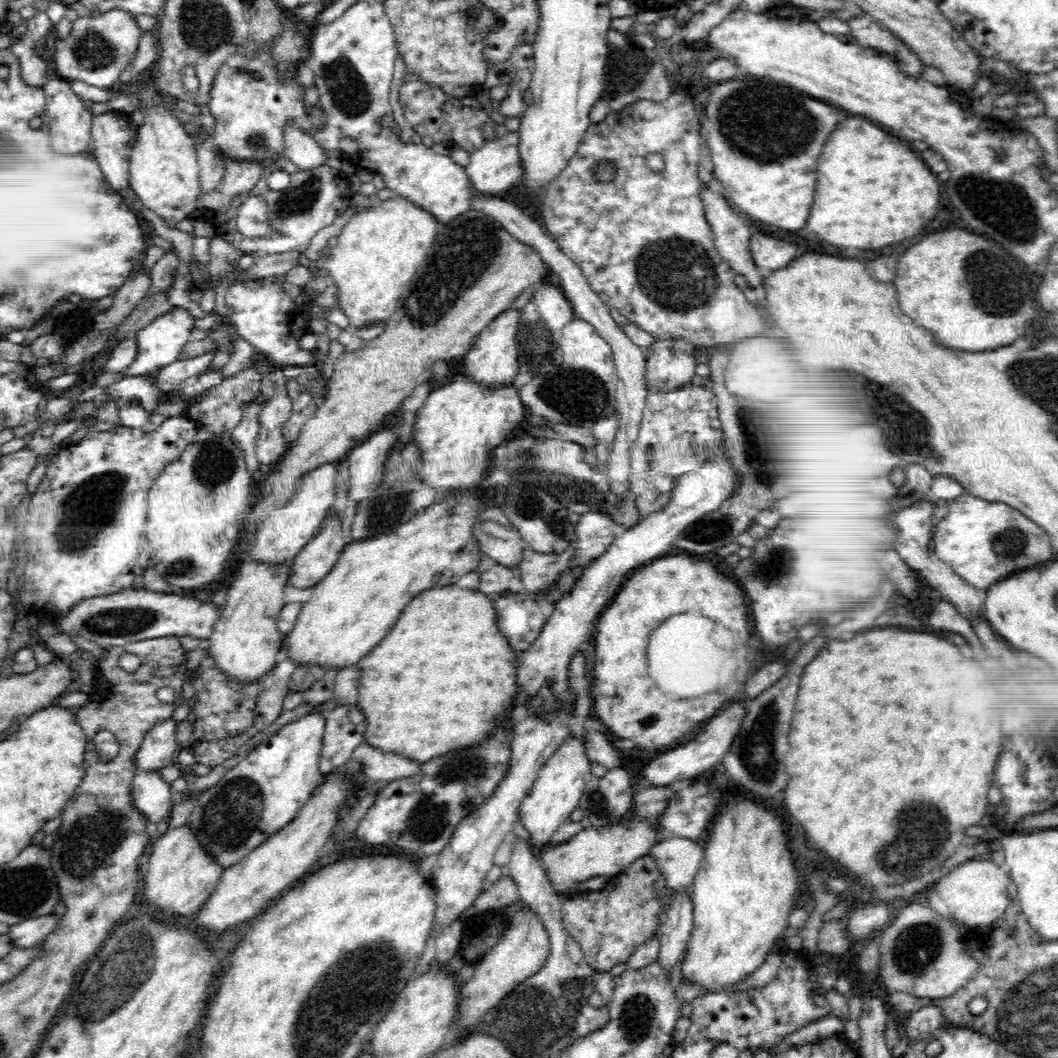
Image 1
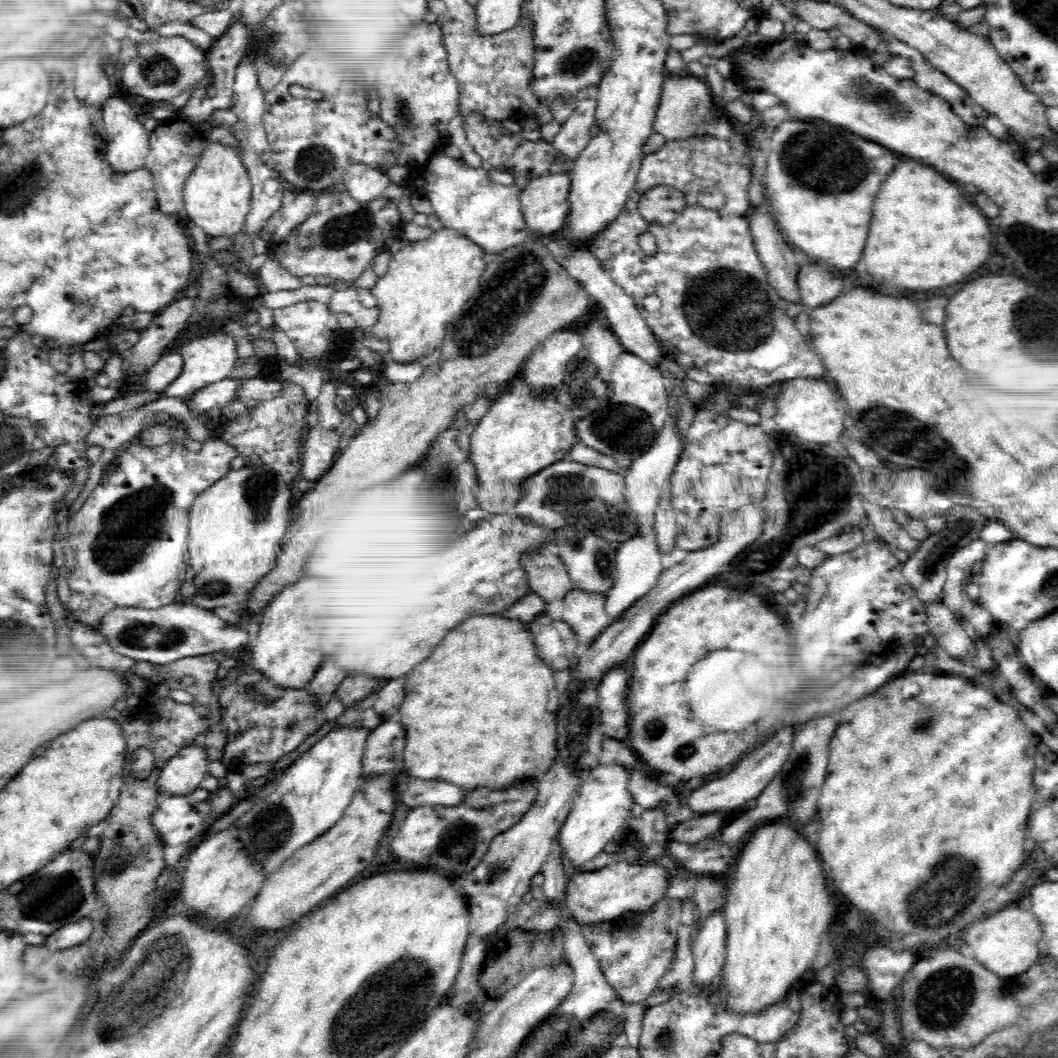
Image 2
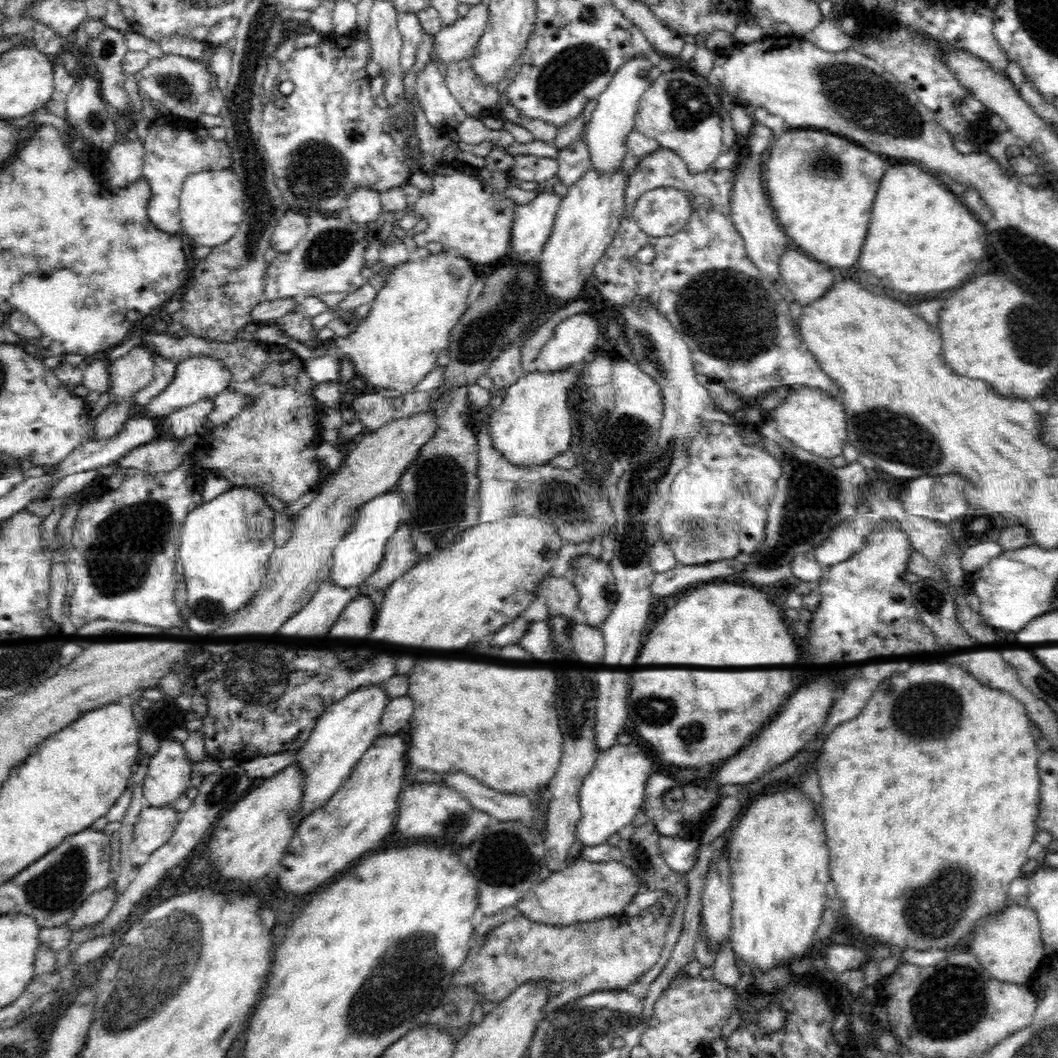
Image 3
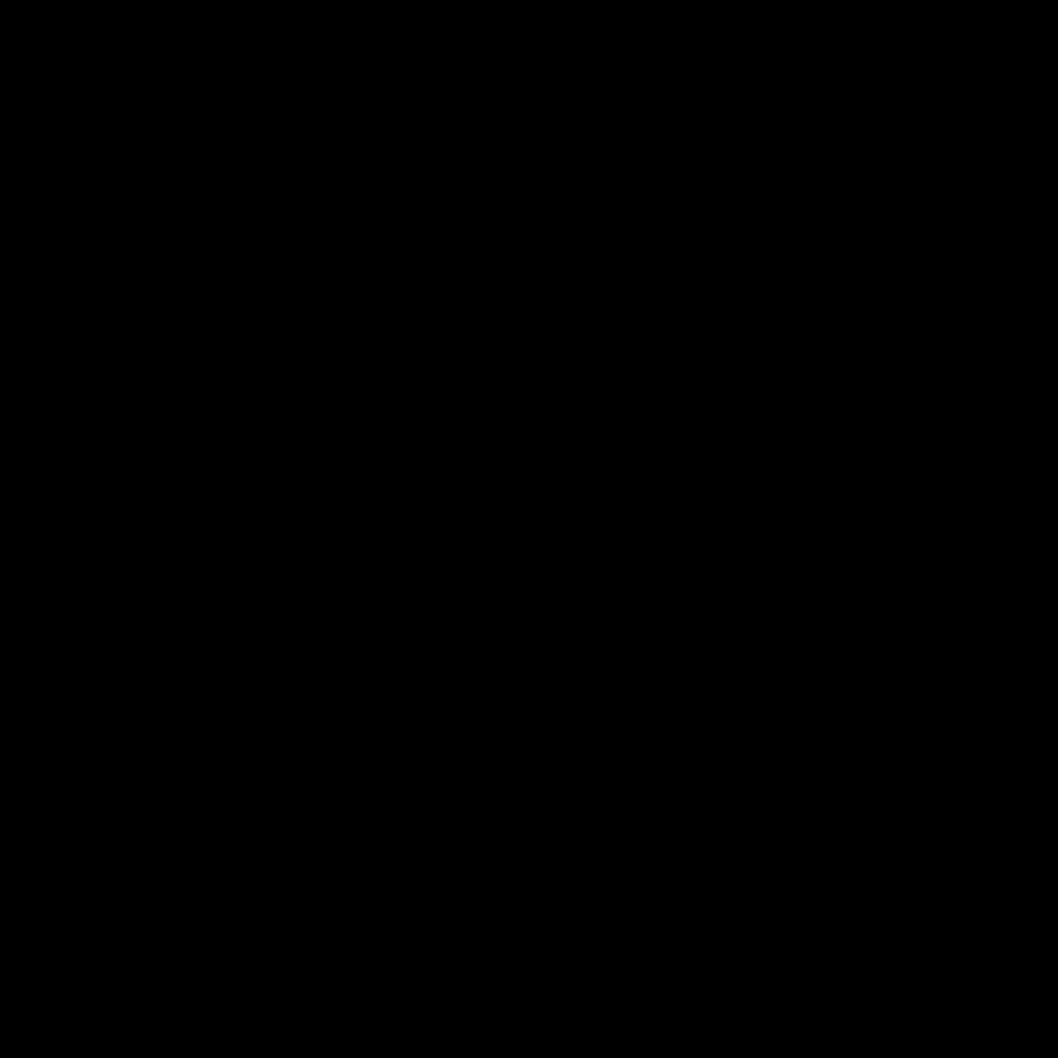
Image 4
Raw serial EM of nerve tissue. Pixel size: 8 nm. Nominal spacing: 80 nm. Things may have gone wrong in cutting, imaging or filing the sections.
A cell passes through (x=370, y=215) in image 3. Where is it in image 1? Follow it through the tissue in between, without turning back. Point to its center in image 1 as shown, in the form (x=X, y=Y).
(x=304, y=151)

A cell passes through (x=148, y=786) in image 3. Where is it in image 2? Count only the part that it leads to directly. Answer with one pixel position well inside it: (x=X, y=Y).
(x=186, y=771)

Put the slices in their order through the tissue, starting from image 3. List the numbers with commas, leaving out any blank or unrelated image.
3, 2, 1

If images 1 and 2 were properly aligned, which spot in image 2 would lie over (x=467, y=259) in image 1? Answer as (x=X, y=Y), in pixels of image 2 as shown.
(x=520, y=286)

